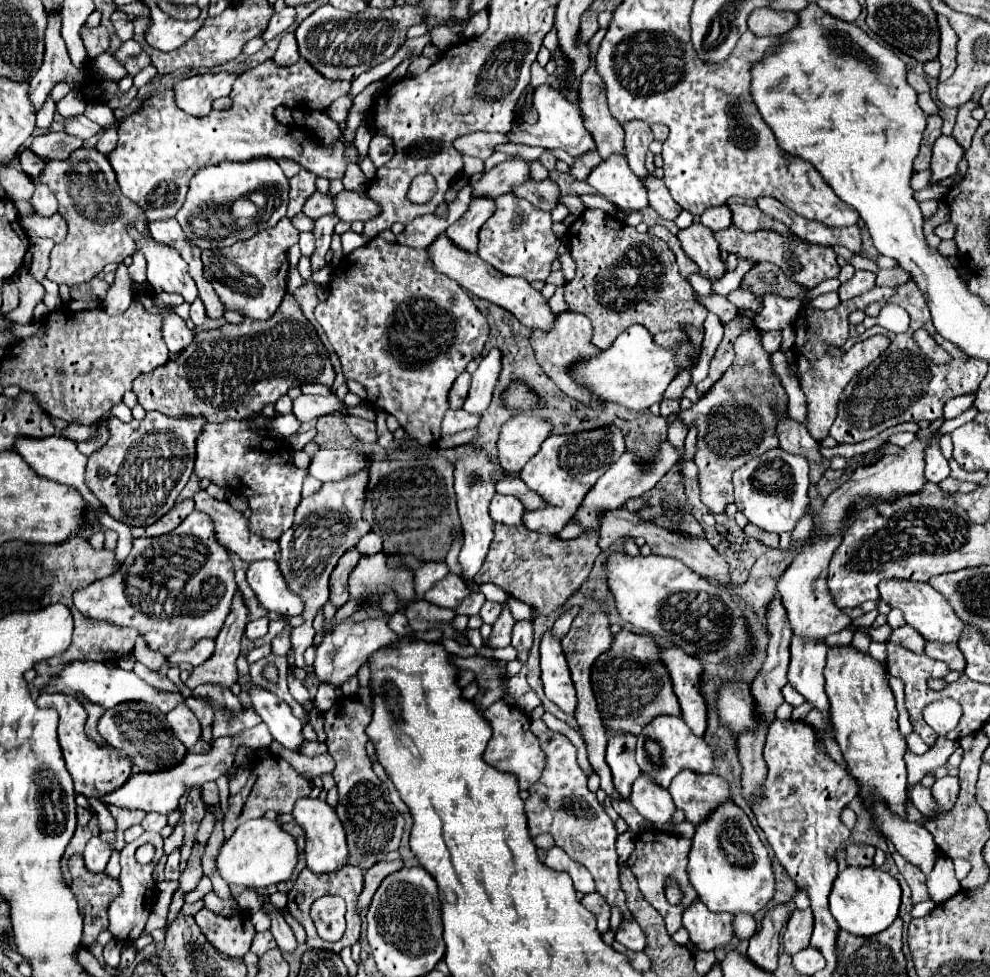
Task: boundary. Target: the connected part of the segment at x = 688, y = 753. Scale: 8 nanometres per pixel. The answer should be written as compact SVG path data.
M656 717L650 725L642 729L636 745L636 761L642 773L648 773L656 785L668 789L680 769L690 769L694 773L712 773L714 755L702 737L696 737L680 717Z

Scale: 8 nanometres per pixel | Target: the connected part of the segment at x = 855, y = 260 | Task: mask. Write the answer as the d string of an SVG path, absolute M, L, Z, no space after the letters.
M853 255L848 263L855 269L866 269L868 271L872 271L875 274L879 271L879 267L875 263L873 263L873 261L857 255Z

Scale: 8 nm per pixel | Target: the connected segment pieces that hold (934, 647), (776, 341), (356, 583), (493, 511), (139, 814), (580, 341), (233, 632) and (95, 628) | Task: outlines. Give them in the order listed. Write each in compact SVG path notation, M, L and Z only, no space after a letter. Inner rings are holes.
M928 641L926 647L924 647L924 653L932 659L944 661L950 667L950 671L960 671L962 673L962 669L966 667L966 659L964 659L962 651L958 649L958 645L940 645L940 643L934 643L934 641L930 643Z
M766 331L764 337L762 337L762 345L768 353L774 353L780 349L780 341L782 341L782 335L780 331Z
M382 553L360 559L360 563L350 575L350 581L351 599L359 598L364 601L369 593L378 594L380 597L384 591L392 589L400 595L402 601L412 603L412 573L404 567L388 567L386 557Z
M494 495L490 501L490 517L494 523L504 525L520 525L524 515L524 507L518 497L512 495Z
M110 807L108 809L112 813L112 817L116 819L116 841L114 841L114 849L122 849L126 845L124 841L124 831L136 823L140 823L144 819L144 811L128 811L128 809L118 809L118 807Z
M566 311L566 313L560 313L556 315L556 325L550 333L544 333L544 331L532 331L532 337L530 337L530 343L532 343L532 349L536 353L536 359L538 363L542 365L542 369L548 373L548 377L572 399L592 407L592 409L602 409L604 407L604 401L600 401L586 385L580 385L578 381L574 381L574 377L570 375L570 369L572 365L578 361L578 359L588 359L588 357L594 357L596 353L600 353L600 349L596 345L592 345L592 325L590 325L590 319L580 315L580 313L574 313L574 311Z
M236 591L230 615L216 637L216 651L206 663L192 669L188 681L184 683L188 689L198 687L200 683L220 683L224 687L232 687L236 683L236 659L240 655L240 639L244 635L246 623L248 607L244 605L240 591Z
M72 611L74 615L74 635L72 635L72 645L60 655L60 657L52 657L48 661L36 663L36 679L34 685L46 685L46 679L56 675L66 663L72 663L76 659L90 659L90 661L118 661L120 657L128 655L136 643L138 633L134 629L126 629L126 631L102 631L102 621L88 621L88 617L84 617L80 611ZM50 671L50 673L48 673Z

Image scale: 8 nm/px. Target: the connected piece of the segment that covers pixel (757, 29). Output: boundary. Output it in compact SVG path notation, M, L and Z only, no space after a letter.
M756 9L748 19L748 29L756 37L764 35L784 35L798 25L798 13L776 11L776 9Z

